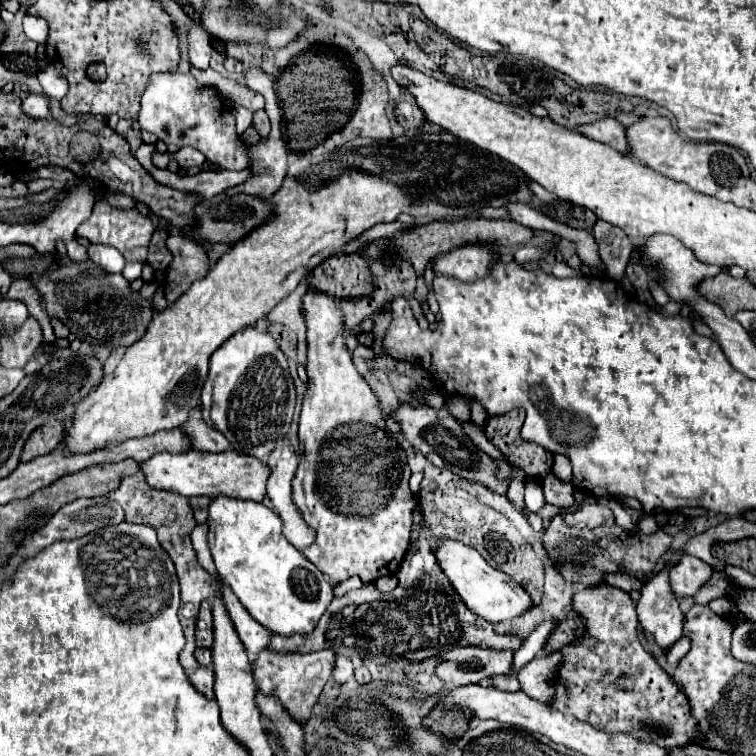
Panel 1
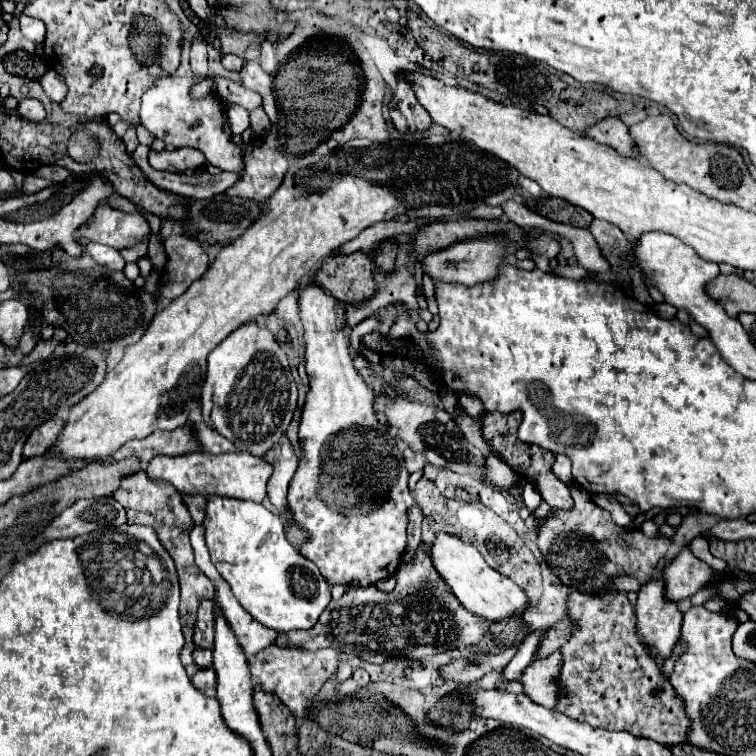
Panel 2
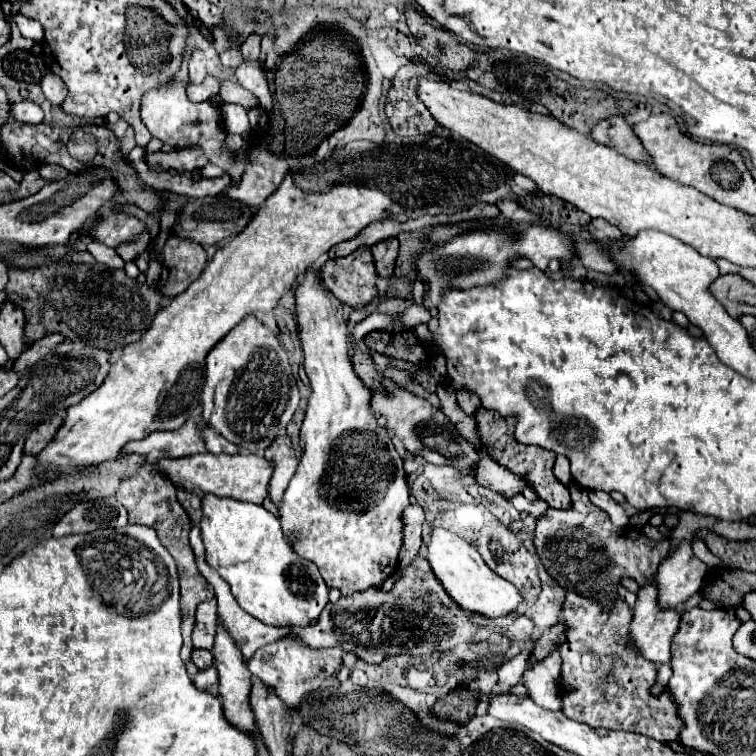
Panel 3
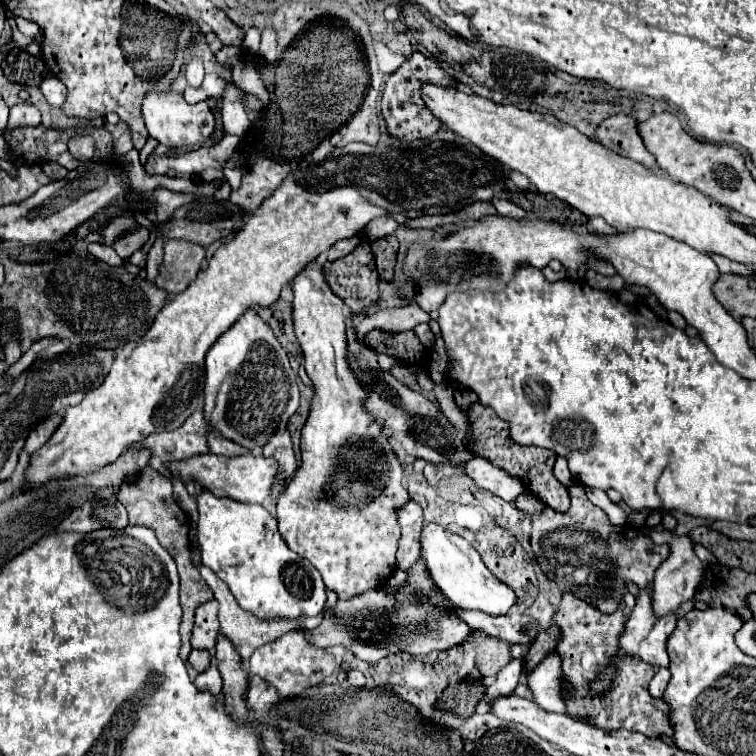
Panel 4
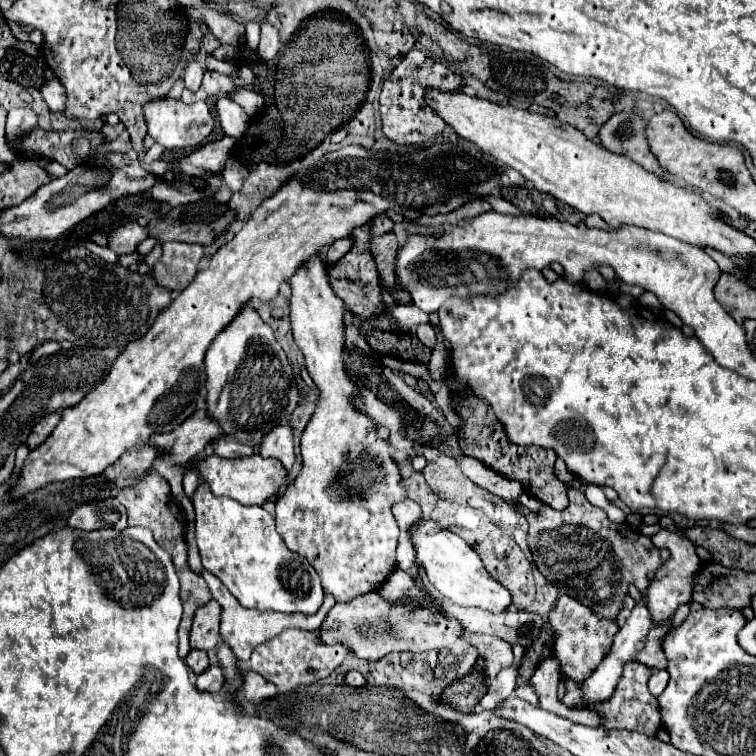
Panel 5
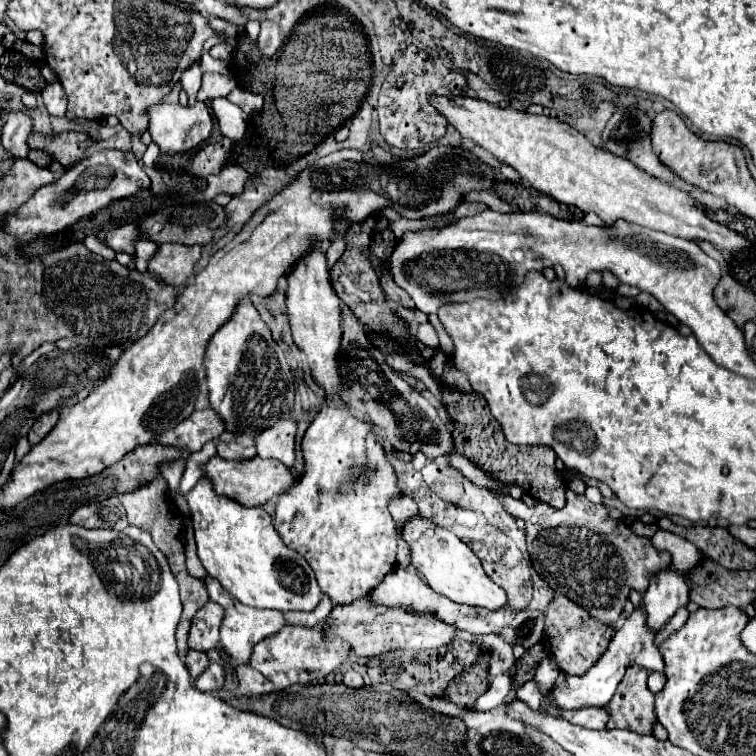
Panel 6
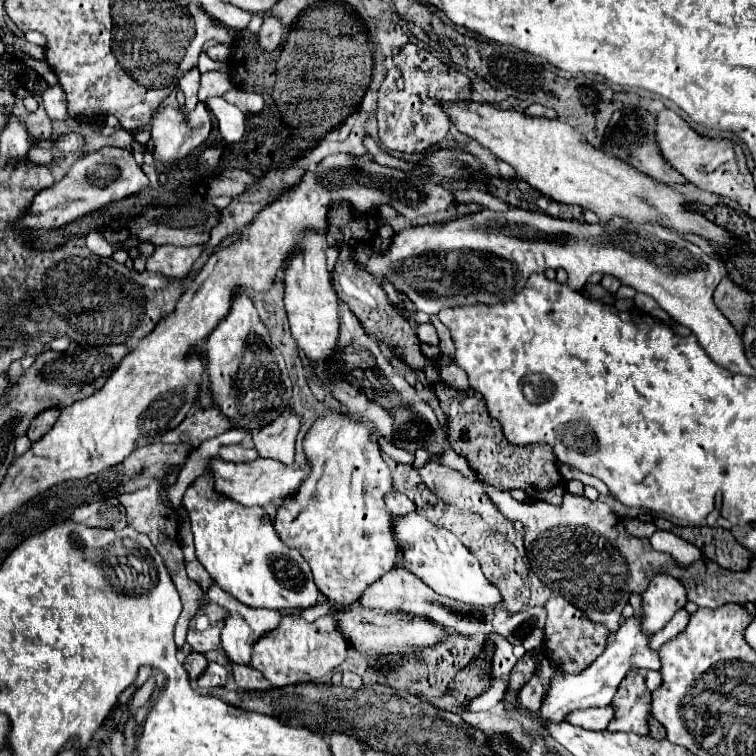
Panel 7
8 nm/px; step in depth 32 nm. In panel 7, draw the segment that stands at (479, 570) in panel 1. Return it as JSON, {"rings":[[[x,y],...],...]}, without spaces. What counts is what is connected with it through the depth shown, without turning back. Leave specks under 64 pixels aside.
{"rings":[[[410,512],[404,516],[392,516],[392,534],[396,538],[398,550],[402,552],[402,568],[412,572],[418,580],[430,586],[436,594],[450,596],[464,604],[498,604],[500,592],[488,584],[478,560],[466,550],[466,546],[448,530],[434,526],[422,514]]]}

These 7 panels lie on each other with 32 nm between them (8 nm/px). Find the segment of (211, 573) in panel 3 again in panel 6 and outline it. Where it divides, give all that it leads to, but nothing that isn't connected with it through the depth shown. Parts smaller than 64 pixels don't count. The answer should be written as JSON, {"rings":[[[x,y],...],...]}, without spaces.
{"rings":[[[208,576],[208,584],[206,584],[206,586],[208,586],[208,596],[210,596],[210,600],[216,602],[216,604],[220,604],[220,606],[226,610],[226,616],[224,616],[222,628],[220,628],[220,638],[222,638],[222,648],[228,652],[228,656],[232,658],[234,664],[248,664],[250,654],[252,654],[252,648],[254,648],[262,638],[272,636],[276,630],[280,630],[284,622],[296,622],[296,620],[300,620],[300,622],[304,622],[306,626],[312,626],[312,624],[316,624],[318,620],[326,618],[326,616],[330,614],[330,610],[332,610],[330,598],[324,595],[322,602],[318,604],[316,610],[312,610],[312,612],[288,612],[288,614],[284,616],[284,614],[278,612],[278,610],[258,610],[258,608],[250,608],[250,606],[240,604],[234,596],[230,596],[224,588],[220,588],[220,584],[218,584],[214,578],[210,578],[210,576]]]}

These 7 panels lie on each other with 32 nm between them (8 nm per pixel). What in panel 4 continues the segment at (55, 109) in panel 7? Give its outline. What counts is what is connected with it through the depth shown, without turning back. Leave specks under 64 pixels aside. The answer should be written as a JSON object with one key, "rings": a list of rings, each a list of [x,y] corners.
{"rings":[[[48,76],[42,82],[40,90],[42,90],[44,98],[48,100],[48,104],[52,108],[62,108],[64,106],[64,102],[66,102],[66,88],[64,88],[64,84],[56,76]]]}

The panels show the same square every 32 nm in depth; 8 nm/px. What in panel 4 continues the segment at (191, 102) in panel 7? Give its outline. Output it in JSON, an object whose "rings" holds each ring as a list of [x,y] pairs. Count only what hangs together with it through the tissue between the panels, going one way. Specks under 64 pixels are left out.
{"rings":[[[194,58],[190,64],[186,64],[186,82],[188,86],[198,88],[202,84],[202,78],[204,78],[204,64],[198,58]]]}

